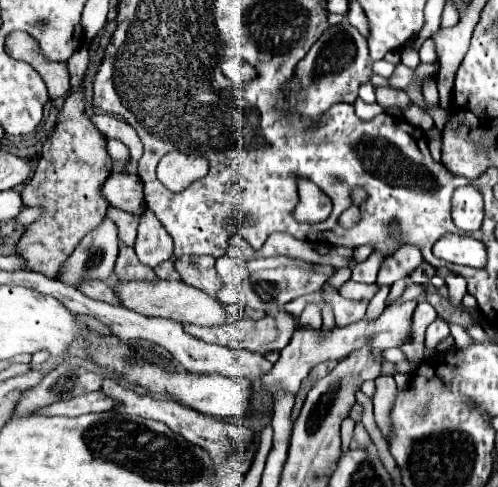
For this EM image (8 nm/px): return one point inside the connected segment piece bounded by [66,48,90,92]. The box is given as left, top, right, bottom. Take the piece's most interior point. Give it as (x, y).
(77, 65)

